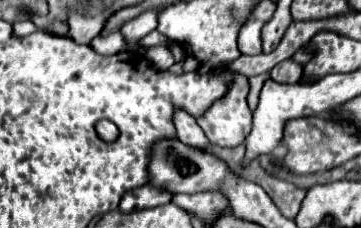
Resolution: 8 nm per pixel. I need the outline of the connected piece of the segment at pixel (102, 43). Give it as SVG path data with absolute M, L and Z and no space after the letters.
M114 30L112 34L108 36L96 36L90 46L98 52L98 54L118 54L118 52L124 52L128 50L128 44L126 44L126 38L120 30Z

